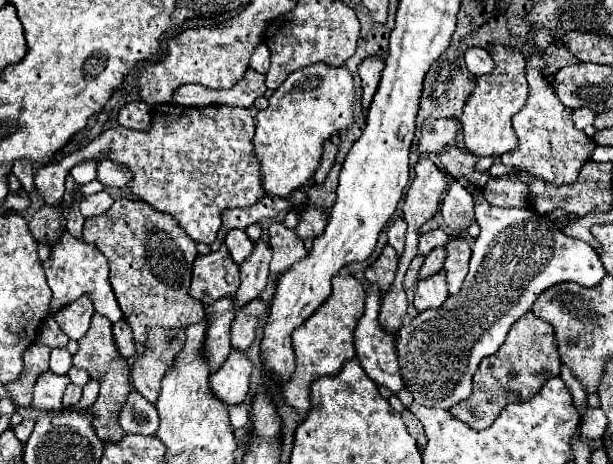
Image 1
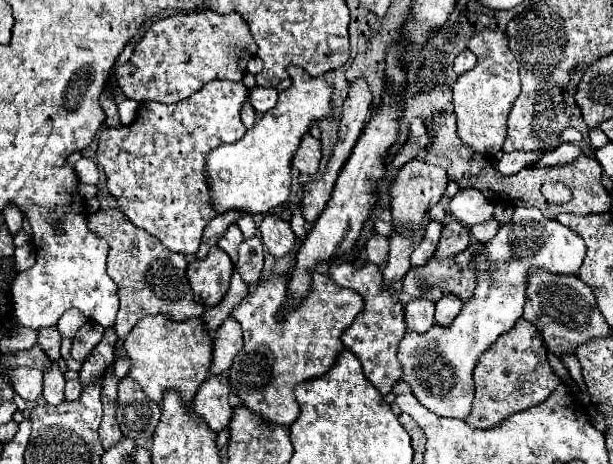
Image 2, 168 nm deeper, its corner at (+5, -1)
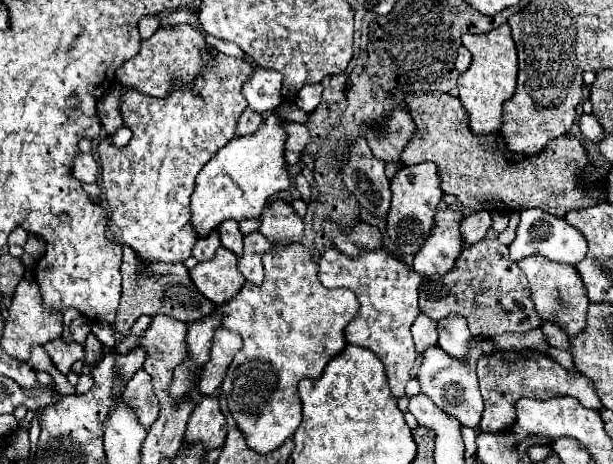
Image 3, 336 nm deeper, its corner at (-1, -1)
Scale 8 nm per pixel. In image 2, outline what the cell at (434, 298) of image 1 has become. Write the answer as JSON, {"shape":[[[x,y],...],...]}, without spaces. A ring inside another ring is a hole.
{"shape":[[[412,299],[406,305],[406,325],[410,331],[426,333],[434,325],[434,303],[426,299]]]}

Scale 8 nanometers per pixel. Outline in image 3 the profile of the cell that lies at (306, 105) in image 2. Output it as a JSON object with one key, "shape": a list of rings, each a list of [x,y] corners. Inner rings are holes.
{"shape":[[[274,109],[254,135],[234,137],[200,169],[190,201],[192,223],[200,237],[208,235],[226,219],[258,219],[270,197],[290,187],[288,163],[284,159],[286,139],[286,121],[280,117],[278,109]]]}

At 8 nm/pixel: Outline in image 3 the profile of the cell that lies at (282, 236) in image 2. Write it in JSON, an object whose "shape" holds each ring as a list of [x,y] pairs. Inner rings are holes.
{"shape":[[[284,201],[270,203],[264,209],[264,215],[260,215],[260,233],[274,243],[298,241],[302,237],[302,229],[304,229],[302,219]]]}

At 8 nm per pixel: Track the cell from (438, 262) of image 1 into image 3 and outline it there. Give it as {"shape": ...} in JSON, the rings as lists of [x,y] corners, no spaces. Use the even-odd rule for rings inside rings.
{"shape":[[[478,211],[478,213],[472,213],[468,217],[462,219],[460,223],[460,233],[462,233],[462,241],[466,245],[474,245],[478,241],[482,241],[490,229],[490,213],[488,211]]]}

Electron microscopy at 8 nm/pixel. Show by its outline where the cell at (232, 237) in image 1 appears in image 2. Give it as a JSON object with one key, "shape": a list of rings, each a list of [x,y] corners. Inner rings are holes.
{"shape":[[[232,223],[232,225],[226,229],[224,237],[218,241],[218,247],[224,249],[224,251],[230,255],[230,259],[236,263],[236,261],[238,261],[238,247],[240,247],[242,241],[244,241],[244,237],[242,237],[238,225]]]}

